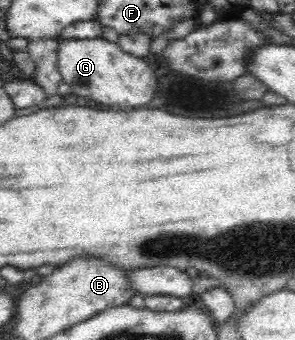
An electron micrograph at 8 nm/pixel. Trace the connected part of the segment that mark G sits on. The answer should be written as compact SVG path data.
M58 39L57 67L62 81L69 85L73 94L95 100L112 108L136 108L148 103L155 96L157 78L143 59L126 54L120 47L104 39Z

